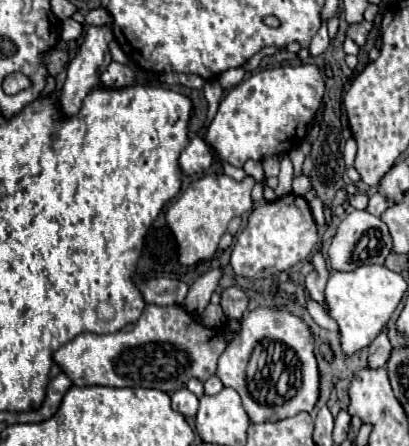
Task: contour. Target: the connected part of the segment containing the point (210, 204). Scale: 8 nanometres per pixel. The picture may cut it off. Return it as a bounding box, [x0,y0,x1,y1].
[165,172,255,264]

